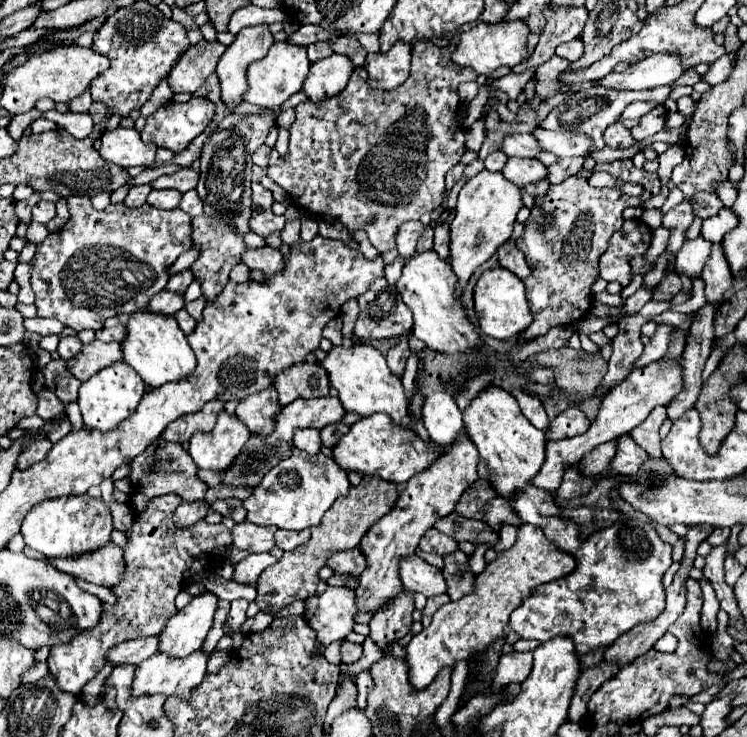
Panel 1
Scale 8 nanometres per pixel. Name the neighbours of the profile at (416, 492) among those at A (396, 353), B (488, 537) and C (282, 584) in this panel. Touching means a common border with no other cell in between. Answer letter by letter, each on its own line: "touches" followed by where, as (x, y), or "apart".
A: apart
B: touches (442, 518)
C: touches (381, 517)

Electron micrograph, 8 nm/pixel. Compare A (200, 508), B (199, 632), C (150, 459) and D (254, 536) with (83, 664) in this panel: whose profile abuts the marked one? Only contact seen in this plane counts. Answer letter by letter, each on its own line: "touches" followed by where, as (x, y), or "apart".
A: touches (181, 525)
B: touches (166, 622)
C: touches (158, 497)
D: touches (232, 537)

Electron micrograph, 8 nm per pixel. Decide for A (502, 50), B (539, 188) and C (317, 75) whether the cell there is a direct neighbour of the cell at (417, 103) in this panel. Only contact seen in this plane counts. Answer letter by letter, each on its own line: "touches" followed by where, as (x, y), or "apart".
A: touches (461, 65)
B: apart
C: touches (334, 94)

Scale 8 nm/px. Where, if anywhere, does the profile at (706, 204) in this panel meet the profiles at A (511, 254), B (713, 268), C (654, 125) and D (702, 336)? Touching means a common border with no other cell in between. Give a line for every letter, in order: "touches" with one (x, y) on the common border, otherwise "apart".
A: apart
B: apart
C: apart
D: apart

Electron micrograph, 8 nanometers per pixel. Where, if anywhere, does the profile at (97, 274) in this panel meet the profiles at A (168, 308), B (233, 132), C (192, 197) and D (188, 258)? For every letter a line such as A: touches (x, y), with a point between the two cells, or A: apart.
A: touches (153, 296)
B: touches (192, 232)
C: touches (185, 212)
D: touches (177, 259)

